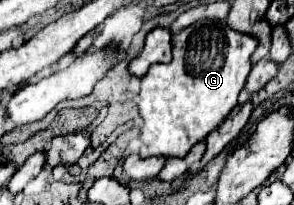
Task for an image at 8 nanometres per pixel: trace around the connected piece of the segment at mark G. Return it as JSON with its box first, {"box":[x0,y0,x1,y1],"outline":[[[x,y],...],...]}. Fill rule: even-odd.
{"box":[139,22,257,158],"outline":[[[197,22],[187,30],[181,30],[173,36],[173,60],[169,64],[155,64],[141,78],[139,92],[139,114],[143,118],[141,126],[141,148],[139,156],[163,156],[163,158],[183,158],[197,142],[201,142],[209,132],[217,130],[219,124],[229,116],[229,112],[237,106],[237,96],[247,82],[251,72],[251,54],[257,44],[249,34],[239,34],[225,26],[225,22]],[[145,118],[165,118],[163,122],[147,122]]]}

